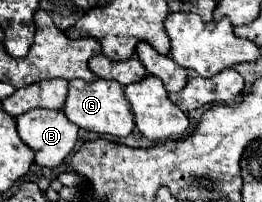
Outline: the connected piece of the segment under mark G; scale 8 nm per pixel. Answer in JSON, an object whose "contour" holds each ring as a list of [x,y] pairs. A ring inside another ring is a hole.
{"contour":[[[100,78],[94,82],[72,80],[64,104],[64,114],[76,126],[98,134],[112,134],[116,138],[126,138],[134,130],[134,116],[130,116],[130,104],[126,102],[124,88],[114,80],[100,80]]]}

